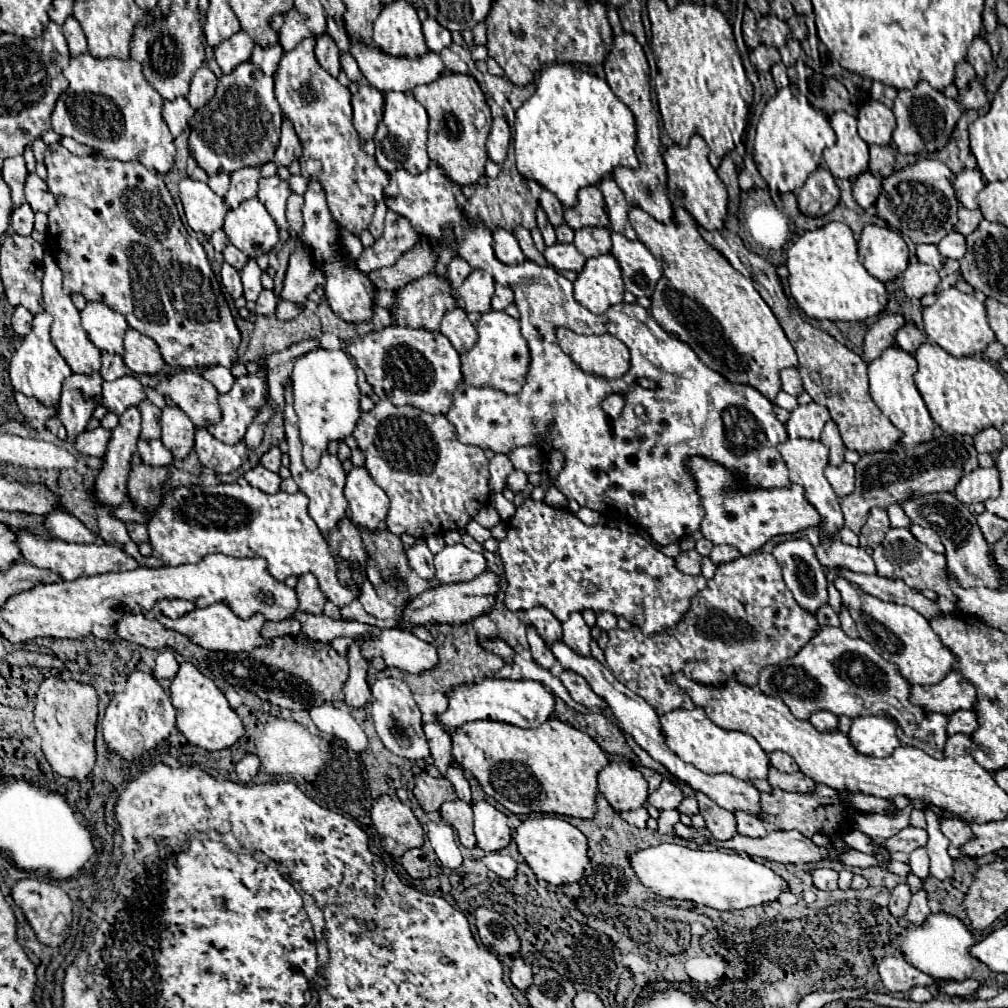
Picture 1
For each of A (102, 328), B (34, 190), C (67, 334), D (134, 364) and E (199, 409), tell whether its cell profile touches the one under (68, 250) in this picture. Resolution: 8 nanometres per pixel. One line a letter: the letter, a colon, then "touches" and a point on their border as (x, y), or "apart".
A: touches (112, 309)
B: touches (53, 195)
C: touches (60, 271)
D: touches (153, 340)
E: touches (187, 368)

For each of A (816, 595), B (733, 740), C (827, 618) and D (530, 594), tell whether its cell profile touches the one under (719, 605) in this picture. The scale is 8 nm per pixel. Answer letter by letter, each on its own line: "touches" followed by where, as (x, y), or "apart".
A: touches (787, 587)
B: touches (678, 708)
C: touches (818, 621)
D: touches (676, 624)

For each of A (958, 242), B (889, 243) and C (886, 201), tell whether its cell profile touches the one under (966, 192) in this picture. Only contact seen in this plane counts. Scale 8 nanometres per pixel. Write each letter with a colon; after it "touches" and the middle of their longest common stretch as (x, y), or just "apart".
A: apart
B: apart
C: touches (954, 190)

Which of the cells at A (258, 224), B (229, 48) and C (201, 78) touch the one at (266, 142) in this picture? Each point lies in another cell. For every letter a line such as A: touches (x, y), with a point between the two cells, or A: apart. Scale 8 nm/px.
A: apart
B: touches (236, 67)
C: touches (211, 97)

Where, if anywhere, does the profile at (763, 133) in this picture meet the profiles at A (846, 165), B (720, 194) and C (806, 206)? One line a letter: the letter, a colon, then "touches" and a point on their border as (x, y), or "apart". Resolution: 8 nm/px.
A: touches (832, 144)
B: apart
C: touches (807, 177)

